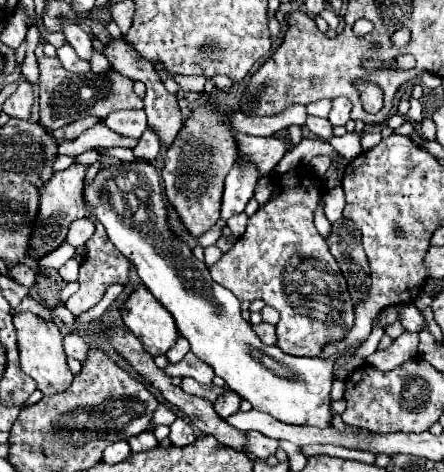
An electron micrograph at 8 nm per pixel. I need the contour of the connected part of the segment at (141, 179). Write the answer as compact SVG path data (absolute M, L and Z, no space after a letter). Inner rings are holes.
M134 160L134 162L118 162L118 164L114 164L114 166L102 168L102 170L98 170L98 174L94 176L92 184L84 184L84 202L92 208L90 214L94 214L96 220L106 228L110 242L112 242L112 244L130 260L130 264L136 268L138 278L142 280L142 284L144 284L144 286L154 294L154 298L172 314L172 318L174 318L174 322L176 322L176 328L178 328L180 336L184 336L184 338L190 342L190 350L192 350L200 360L204 360L206 364L210 364L210 366L214 368L216 376L220 376L220 378L226 382L226 386L228 386L230 390L234 390L240 398L248 400L248 402L252 404L254 410L268 412L272 418L276 418L276 420L280 420L280 422L286 422L286 424L306 424L306 426L316 426L316 428L328 428L328 426L330 426L330 420L332 420L332 410L330 410L332 366L334 366L334 362L336 362L338 358L336 358L336 356L328 356L328 358L298 358L298 356L284 354L278 346L268 348L268 346L264 346L264 344L258 340L258 336L256 336L254 330L250 328L250 322L244 320L244 318L240 316L240 300L238 300L230 290L226 290L226 288L222 288L220 284L216 284L216 282L210 278L210 272L208 272L206 264L200 262L200 260L196 260L194 254L192 254L192 248L190 248L186 242L182 242L180 238L176 238L176 234L170 230L170 226L168 226L168 204L166 204L164 188L162 188L162 184L160 184L160 174L156 174L156 168L144 168L144 162L140 162L140 160Z

